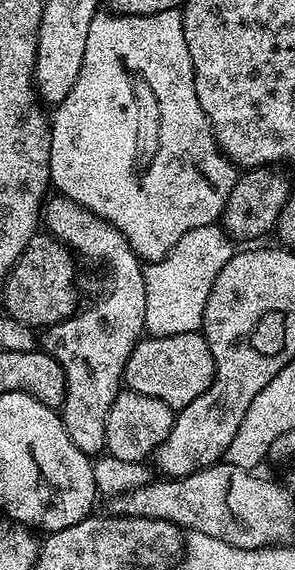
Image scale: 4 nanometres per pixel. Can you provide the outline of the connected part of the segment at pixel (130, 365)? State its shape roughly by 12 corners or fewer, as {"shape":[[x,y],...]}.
{"shape":[[201,332],[146,335],[127,358],[128,391],[186,408],[211,386]]}

